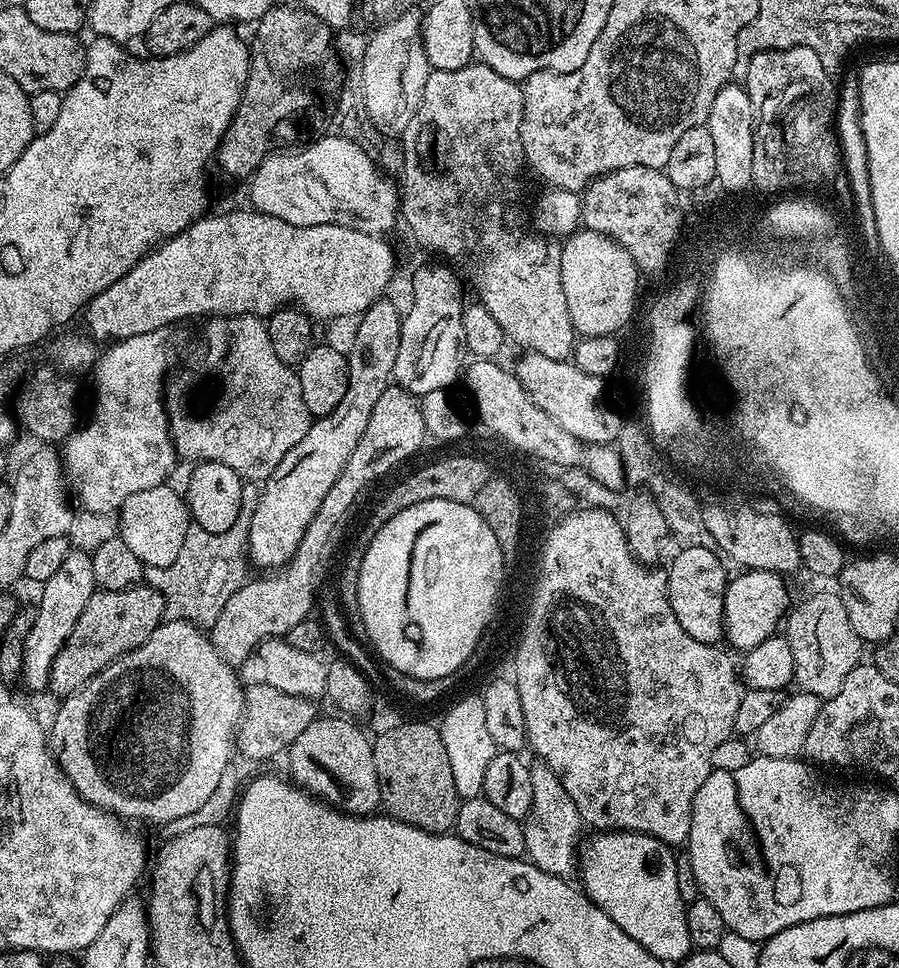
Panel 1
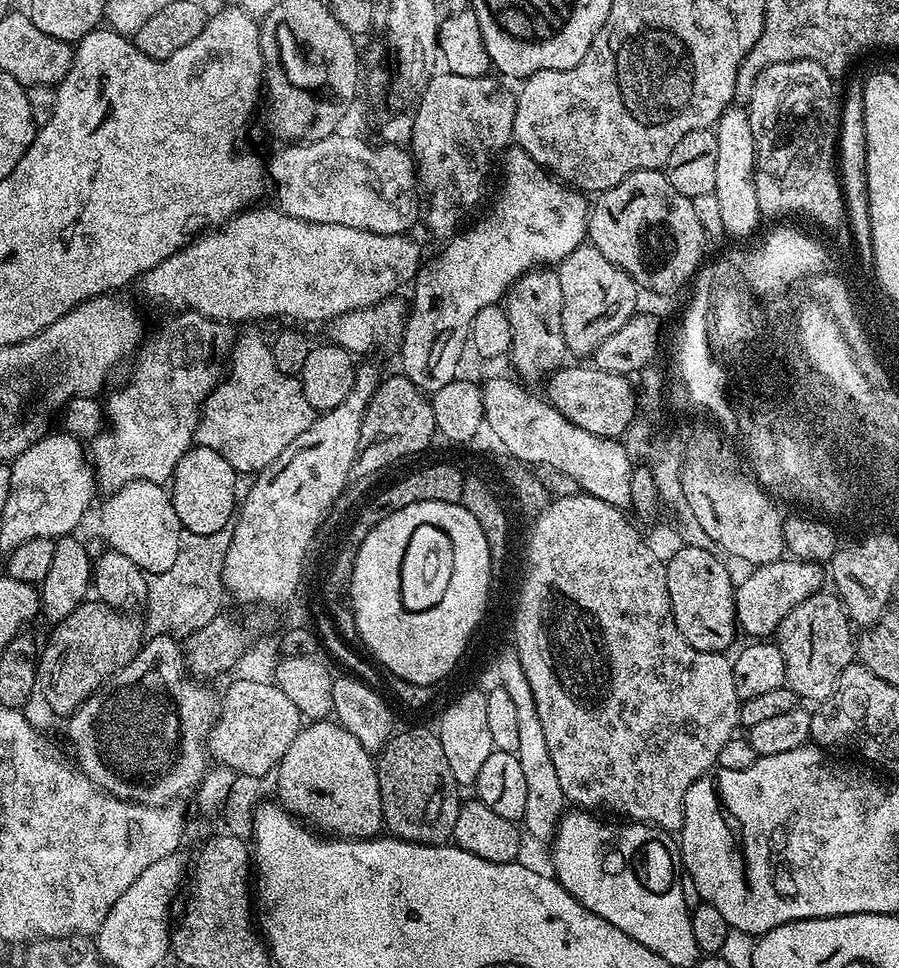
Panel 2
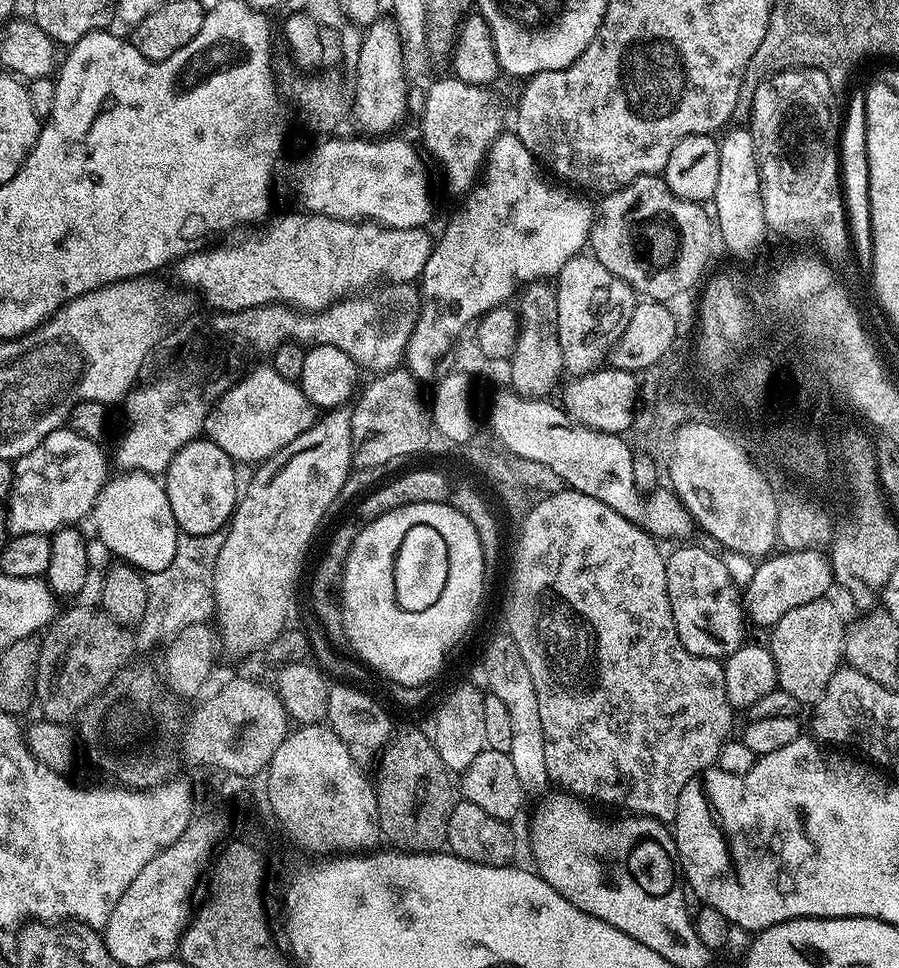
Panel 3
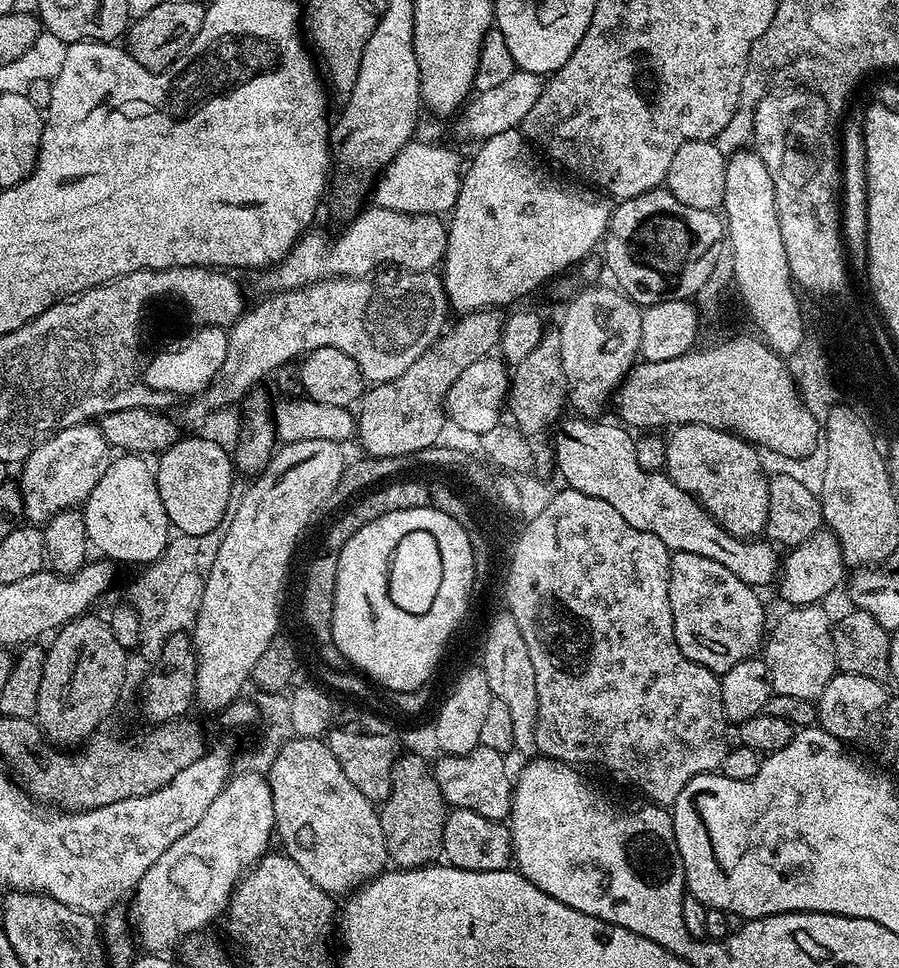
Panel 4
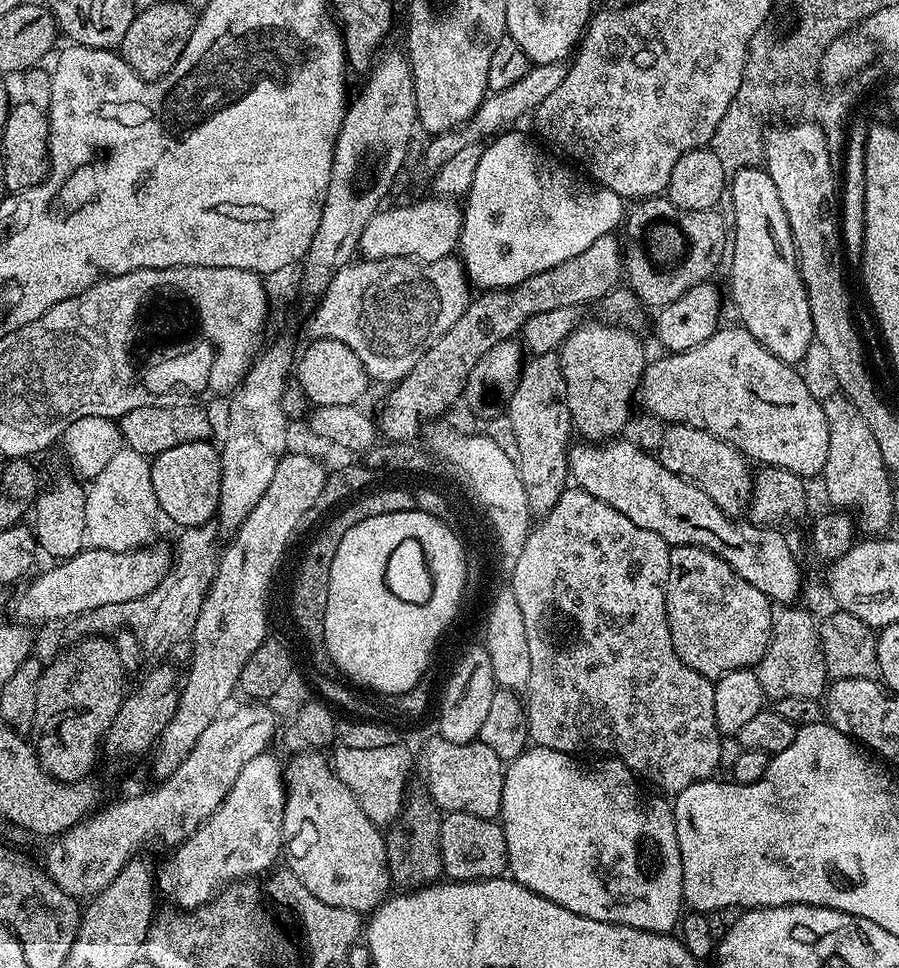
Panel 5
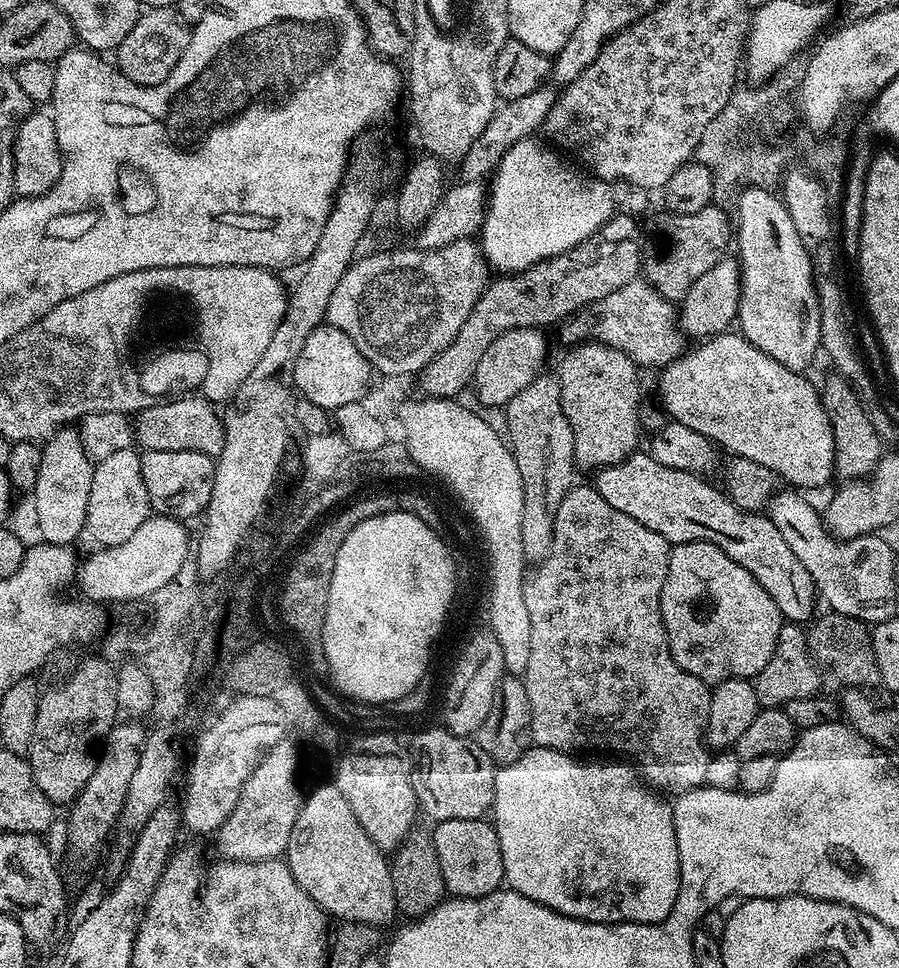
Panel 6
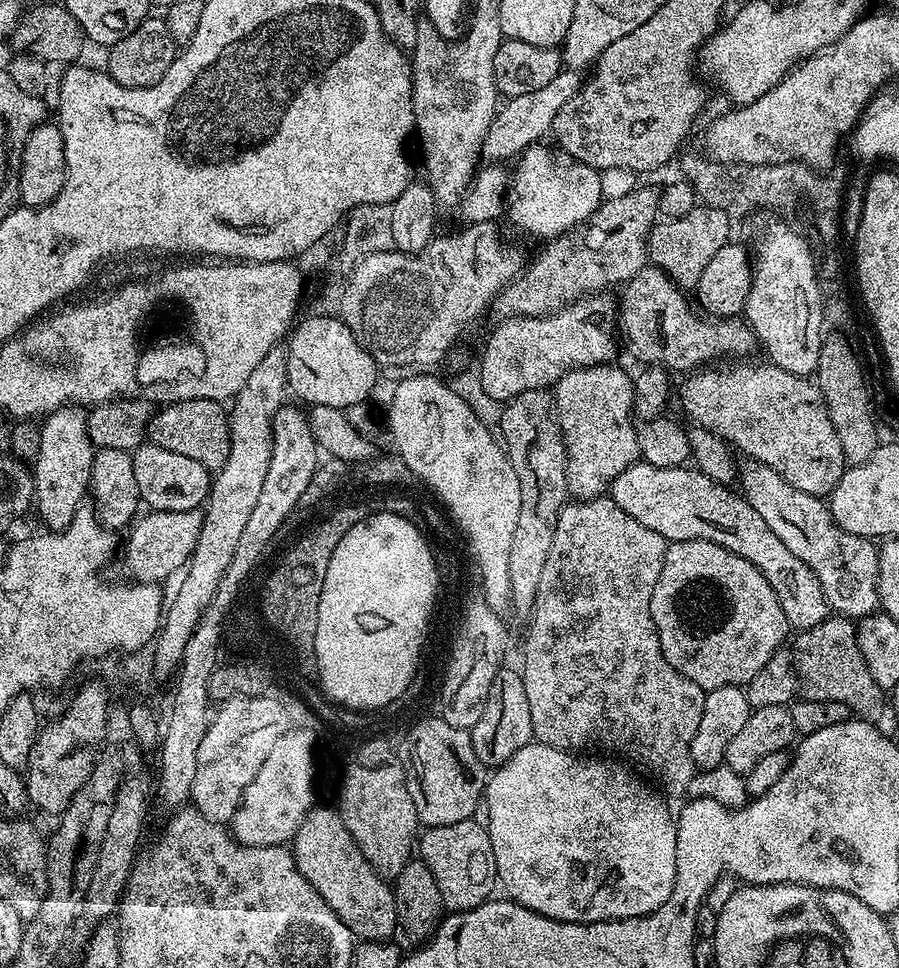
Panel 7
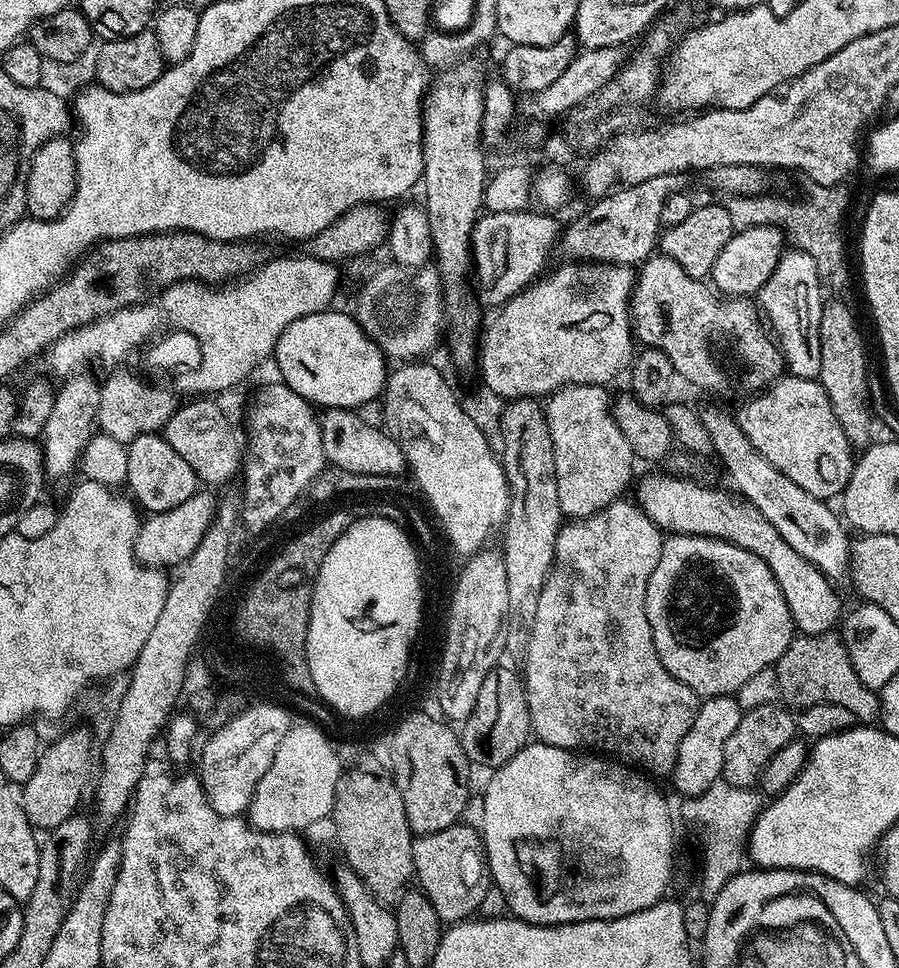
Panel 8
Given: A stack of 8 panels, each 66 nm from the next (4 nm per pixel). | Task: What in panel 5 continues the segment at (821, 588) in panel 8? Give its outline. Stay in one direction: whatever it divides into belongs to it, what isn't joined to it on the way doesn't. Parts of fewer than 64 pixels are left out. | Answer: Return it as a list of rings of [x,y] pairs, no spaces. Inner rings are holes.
[[[631,439],[579,443],[573,443],[568,450],[568,474],[575,487],[614,506],[618,514],[626,514],[642,530],[657,532],[670,546],[689,544],[713,552],[777,605],[792,606],[799,601],[796,599],[800,596],[800,564],[787,538],[780,533],[783,531],[726,515],[714,506],[710,494],[666,470],[660,459],[643,452]]]

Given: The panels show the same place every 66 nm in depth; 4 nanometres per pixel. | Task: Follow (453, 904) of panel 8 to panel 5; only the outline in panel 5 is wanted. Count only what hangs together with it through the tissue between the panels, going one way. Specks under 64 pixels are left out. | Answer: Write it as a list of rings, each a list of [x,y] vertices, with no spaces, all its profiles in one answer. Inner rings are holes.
[[[449,812],[440,821],[440,849],[442,850],[442,866],[444,876],[454,880],[494,880],[508,872],[508,855],[506,854],[506,838],[504,830],[496,820],[478,818],[465,812]]]

